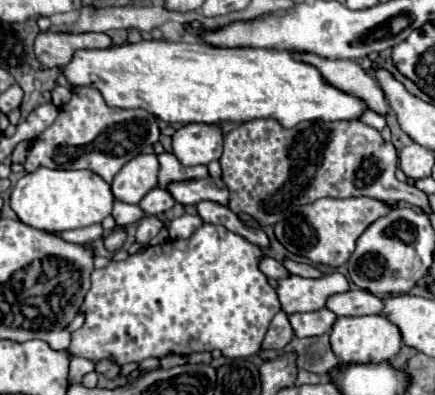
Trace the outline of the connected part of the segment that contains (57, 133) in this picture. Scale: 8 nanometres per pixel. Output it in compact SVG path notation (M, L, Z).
M73 88L73 96L59 108L57 120L31 144L31 152L25 160L25 170L35 172L37 168L57 170L93 170L105 182L113 176L145 146L153 146L159 140L159 126L155 116L147 110L121 110L105 104L97 90Z

